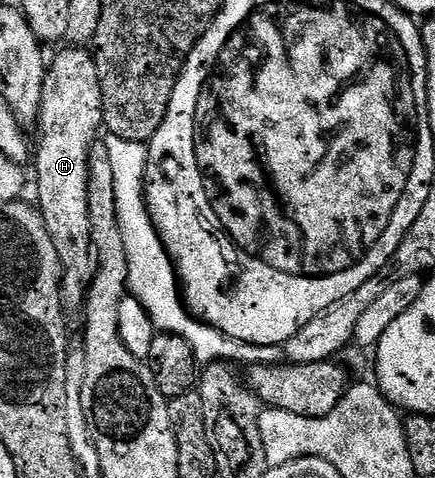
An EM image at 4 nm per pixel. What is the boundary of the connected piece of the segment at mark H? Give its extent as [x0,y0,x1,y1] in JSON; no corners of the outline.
[33,48,102,306]

